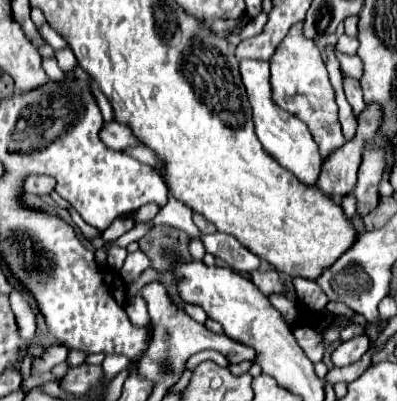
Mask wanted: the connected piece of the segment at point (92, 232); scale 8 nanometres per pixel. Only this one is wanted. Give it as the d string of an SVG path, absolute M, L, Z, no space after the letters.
M74 208L70 209L69 213L73 223L80 228L85 238L87 237L88 240L92 240L102 235L97 229L88 225Z

